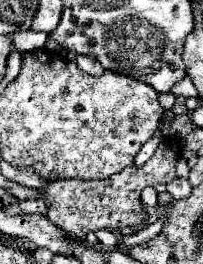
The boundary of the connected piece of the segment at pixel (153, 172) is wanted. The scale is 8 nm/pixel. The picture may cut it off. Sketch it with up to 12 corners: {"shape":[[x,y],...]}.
{"shape":[[180,143],[106,180],[52,180],[46,218],[72,238],[146,222],[140,192],[176,178]]}

